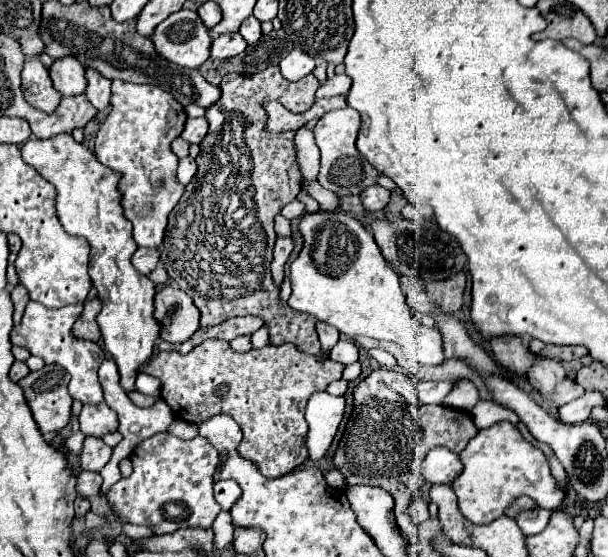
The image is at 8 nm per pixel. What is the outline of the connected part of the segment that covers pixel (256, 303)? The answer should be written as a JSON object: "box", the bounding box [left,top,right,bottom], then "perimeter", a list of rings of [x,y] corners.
{"box":[160,66,326,356],"perimeter":[[[270,66],[254,76],[226,74],[220,88],[222,98],[206,110],[206,120],[210,124],[206,140],[200,142],[200,154],[196,156],[196,176],[186,186],[178,206],[172,210],[168,218],[166,238],[160,246],[162,264],[168,276],[178,282],[178,286],[194,300],[200,310],[200,326],[216,326],[234,316],[260,316],[264,324],[270,328],[272,344],[298,344],[300,350],[310,352],[314,356],[326,356],[320,348],[318,334],[314,330],[316,318],[310,314],[302,314],[292,310],[286,302],[280,300],[280,286],[274,284],[270,276],[272,250],[276,242],[274,232],[274,216],[292,202],[302,190],[302,174],[296,162],[294,150],[294,134],[270,134],[264,130],[266,114],[262,110],[262,102],[282,102],[292,112],[306,112],[314,104],[314,94],[320,82],[314,74],[304,76],[298,82],[288,82],[278,66]]]}

